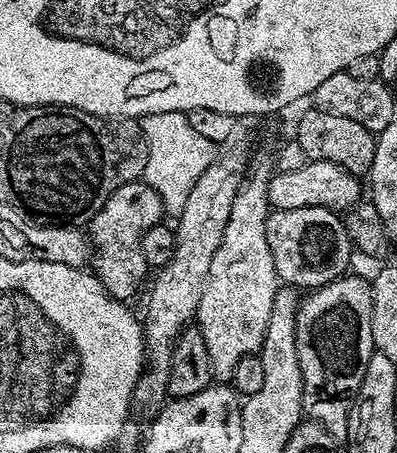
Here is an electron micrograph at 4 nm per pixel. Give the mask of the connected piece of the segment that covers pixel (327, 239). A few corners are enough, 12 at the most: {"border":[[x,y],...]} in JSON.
{"border":[[273,209],[265,230],[277,280],[320,289],[350,272],[340,212]]}

